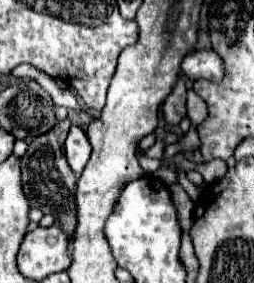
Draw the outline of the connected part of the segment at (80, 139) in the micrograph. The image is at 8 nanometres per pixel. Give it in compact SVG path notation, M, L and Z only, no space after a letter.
M73 124L65 140L65 156L73 172L83 172L83 166L87 164L89 154L91 154L91 146L89 146L87 134L83 132L83 128Z

